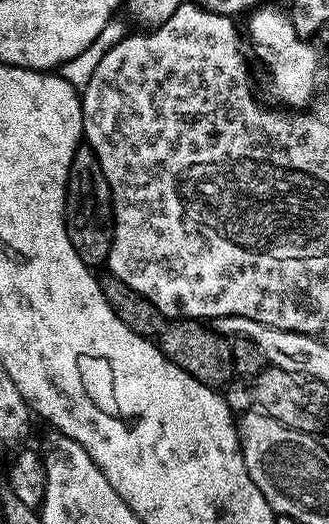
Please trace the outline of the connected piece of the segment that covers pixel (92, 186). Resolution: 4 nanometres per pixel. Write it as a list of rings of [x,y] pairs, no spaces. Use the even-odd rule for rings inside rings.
[[[88,143],[77,146],[69,168],[69,182],[65,188],[65,230],[75,255],[90,267],[104,266],[109,260],[113,242],[113,196],[110,178],[103,175],[103,167]]]

